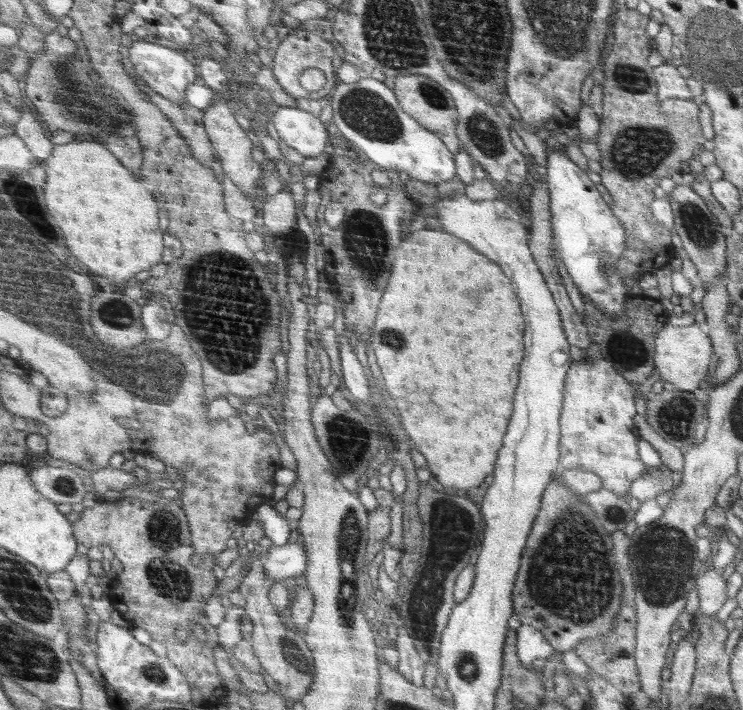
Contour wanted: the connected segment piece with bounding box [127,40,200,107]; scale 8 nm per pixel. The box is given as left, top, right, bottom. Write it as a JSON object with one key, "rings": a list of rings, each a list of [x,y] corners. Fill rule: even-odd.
{"rings":[[[134,42],[127,56],[131,58],[136,72],[157,93],[186,107],[187,90],[192,83],[200,81],[196,66],[175,45],[160,45],[152,42]]]}

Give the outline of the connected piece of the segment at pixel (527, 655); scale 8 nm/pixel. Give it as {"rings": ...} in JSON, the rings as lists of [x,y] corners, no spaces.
{"rings":[[[526,624],[518,629],[517,653],[520,662],[528,671],[533,671],[532,660],[536,658],[547,660],[548,657],[559,654],[554,650],[543,637],[539,629],[534,629]]]}

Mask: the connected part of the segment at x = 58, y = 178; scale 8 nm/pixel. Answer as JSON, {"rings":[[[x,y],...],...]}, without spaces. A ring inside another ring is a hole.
{"rings":[[[72,142],[66,146],[56,146],[48,164],[48,184],[46,200],[58,220],[60,228],[66,234],[68,246],[72,252],[86,262],[96,275],[114,279],[120,285],[126,285],[132,277],[146,277],[150,268],[162,262],[164,256],[164,231],[160,228],[161,206],[157,196],[142,186],[142,182],[128,170],[118,156],[114,156],[100,142]]]}

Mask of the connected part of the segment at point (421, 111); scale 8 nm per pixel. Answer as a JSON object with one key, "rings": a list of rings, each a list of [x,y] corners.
{"rings":[[[423,74],[397,76],[394,78],[394,82],[393,90],[396,92],[397,101],[405,109],[406,114],[412,115],[422,126],[431,129],[434,134],[440,136],[441,141],[456,154],[462,145],[460,137],[456,133],[457,121],[460,118],[452,95],[434,79]]]}

